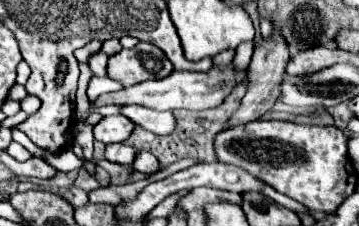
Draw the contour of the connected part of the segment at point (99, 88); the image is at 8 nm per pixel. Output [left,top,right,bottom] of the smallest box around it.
[87,76,123,102]

